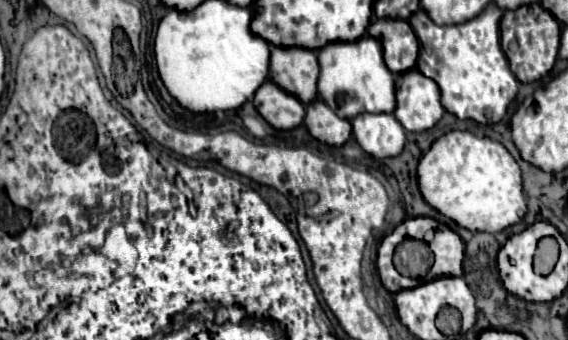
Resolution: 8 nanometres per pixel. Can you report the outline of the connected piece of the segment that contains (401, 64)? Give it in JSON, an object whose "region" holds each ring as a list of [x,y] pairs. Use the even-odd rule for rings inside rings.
{"region":[[[377,19],[369,25],[369,35],[383,45],[385,65],[393,73],[405,73],[415,67],[419,43],[407,21]]]}

